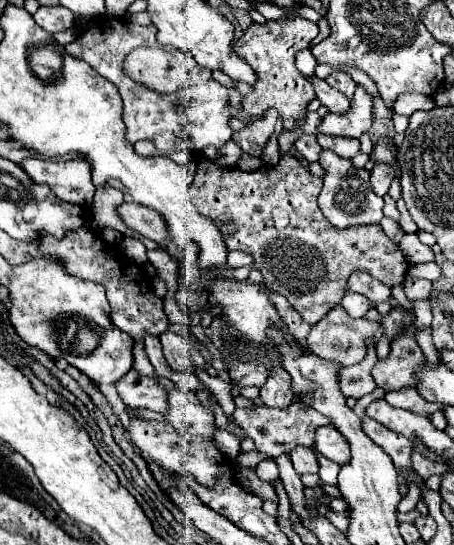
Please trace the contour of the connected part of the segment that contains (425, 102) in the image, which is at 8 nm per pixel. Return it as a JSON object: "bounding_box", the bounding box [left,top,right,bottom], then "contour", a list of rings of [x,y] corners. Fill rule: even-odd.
{"bounding_box":[393,92,435,116],"contour":[[[417,92],[399,94],[393,104],[395,114],[403,114],[403,116],[411,116],[417,110],[431,110],[431,108],[435,108],[433,98],[425,96],[425,94],[417,94]]]}

